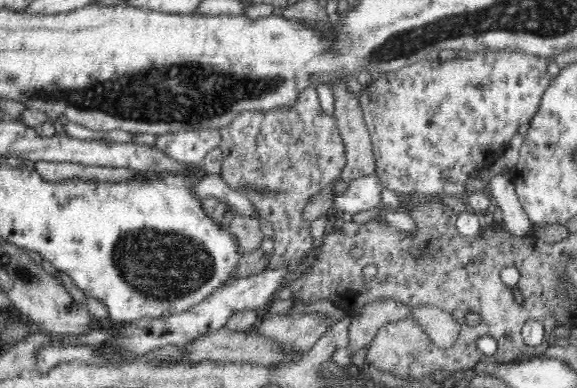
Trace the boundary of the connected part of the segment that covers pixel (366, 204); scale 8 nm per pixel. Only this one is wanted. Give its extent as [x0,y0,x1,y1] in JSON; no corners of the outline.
[332,173,385,214]

